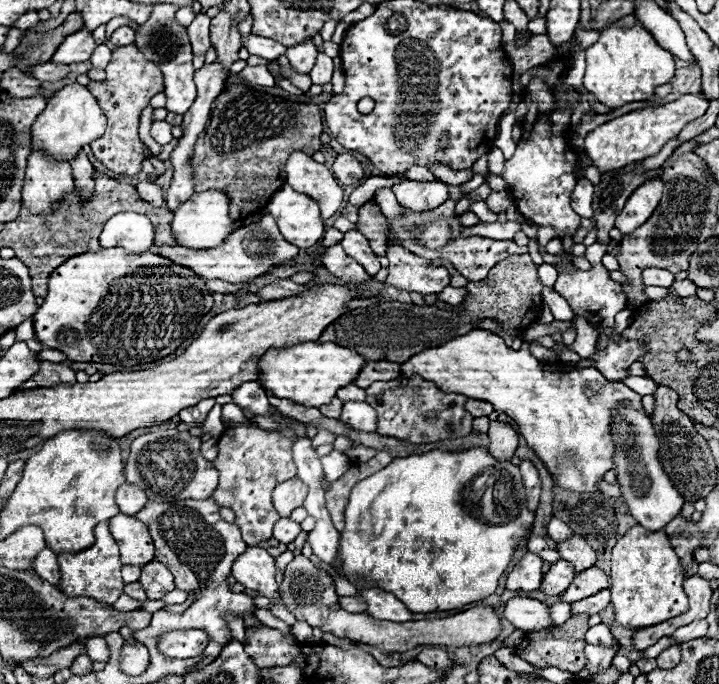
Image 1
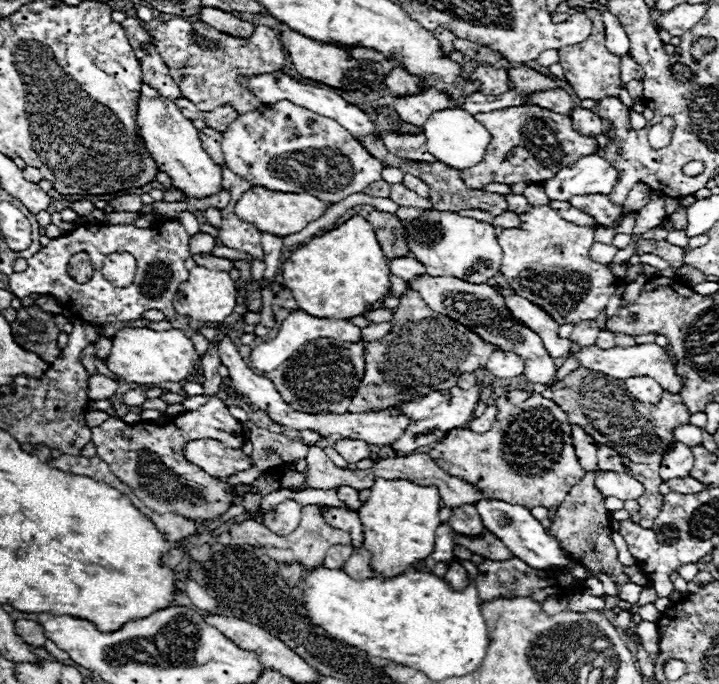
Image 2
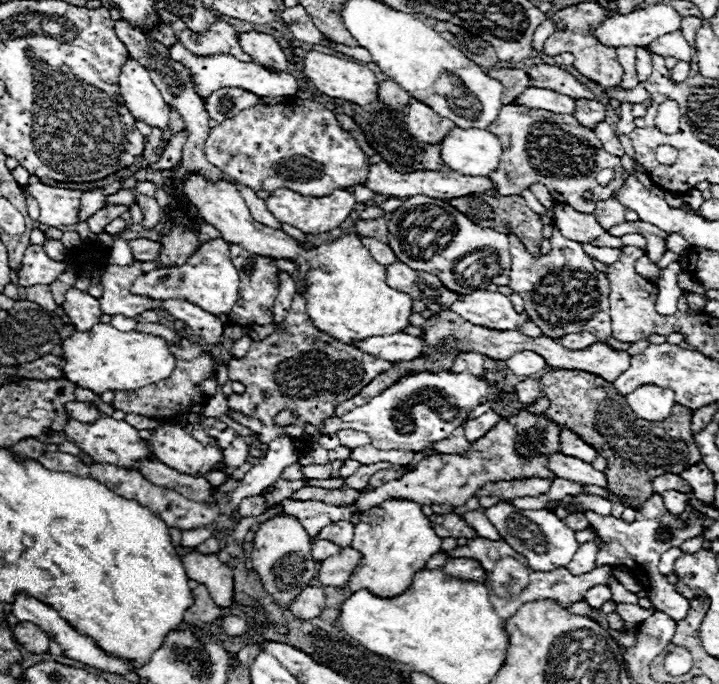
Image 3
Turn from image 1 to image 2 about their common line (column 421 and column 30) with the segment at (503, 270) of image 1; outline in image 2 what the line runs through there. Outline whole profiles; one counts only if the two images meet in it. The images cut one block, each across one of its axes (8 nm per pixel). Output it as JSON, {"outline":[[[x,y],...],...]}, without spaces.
{"outline":[[[38,306],[20,308],[10,328],[16,344],[24,350],[40,354],[40,358],[44,358],[50,364],[60,356],[60,348],[56,344],[60,330],[54,324],[50,312],[44,312]]]}

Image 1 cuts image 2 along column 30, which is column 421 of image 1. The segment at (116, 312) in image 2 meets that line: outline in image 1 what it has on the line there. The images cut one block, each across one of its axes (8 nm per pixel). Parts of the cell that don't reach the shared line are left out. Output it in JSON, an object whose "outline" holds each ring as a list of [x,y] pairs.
{"outline":[[[388,246],[386,252],[390,264],[388,264],[388,278],[386,284],[408,290],[408,292],[420,292],[420,294],[438,294],[442,292],[448,284],[450,284],[450,272],[444,266],[432,266],[430,260],[420,258],[416,254],[412,254],[408,248],[404,246]]]}

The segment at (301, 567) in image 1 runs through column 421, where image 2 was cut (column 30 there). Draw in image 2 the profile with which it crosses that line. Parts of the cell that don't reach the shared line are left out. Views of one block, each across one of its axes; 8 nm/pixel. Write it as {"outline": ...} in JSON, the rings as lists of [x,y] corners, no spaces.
{"outline":[[[16,620],[14,622],[14,630],[16,634],[30,646],[34,648],[42,648],[44,642],[46,642],[46,636],[44,636],[44,630],[38,622],[32,622],[32,620]]]}

